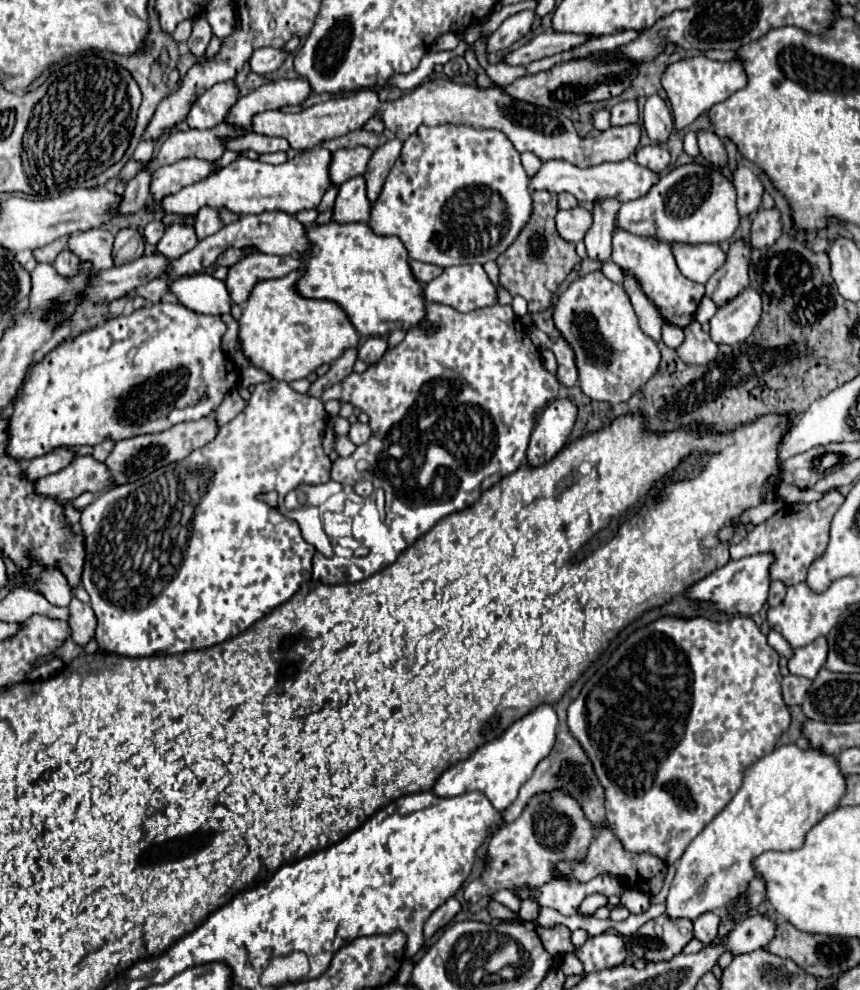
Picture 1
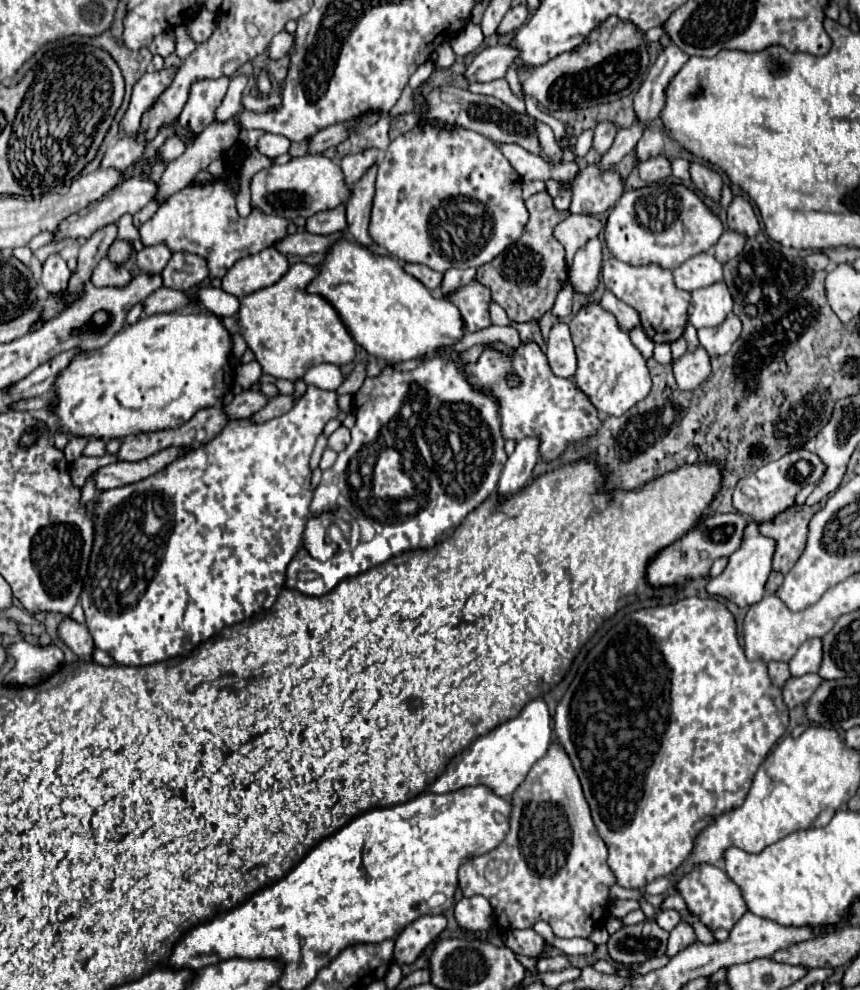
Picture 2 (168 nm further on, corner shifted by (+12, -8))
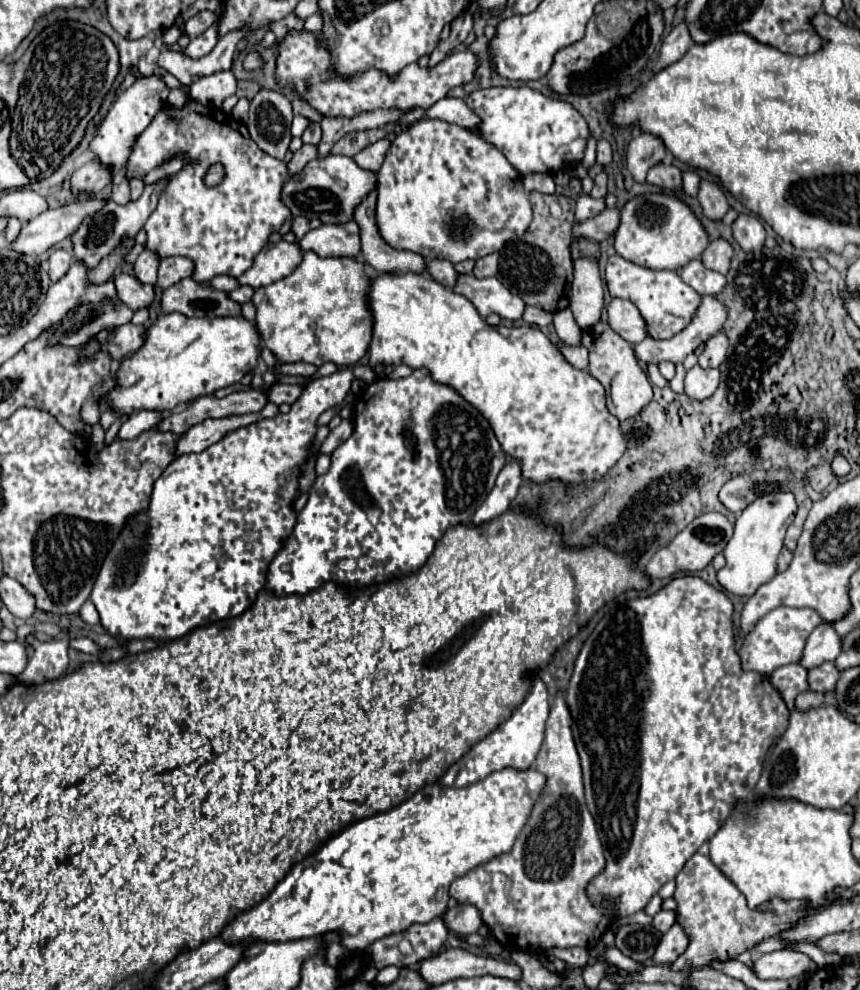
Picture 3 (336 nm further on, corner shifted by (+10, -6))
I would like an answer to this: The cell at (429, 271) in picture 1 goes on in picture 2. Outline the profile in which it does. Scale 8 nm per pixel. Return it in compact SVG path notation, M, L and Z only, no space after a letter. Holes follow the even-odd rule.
M402 262L402 268L408 272L408 274L412 274L414 278L418 278L426 288L430 288L432 292L436 292L438 288L440 288L440 284L442 284L442 272L434 272L434 270L430 270L430 268L426 268L426 266L422 266L422 264L410 264L410 262Z

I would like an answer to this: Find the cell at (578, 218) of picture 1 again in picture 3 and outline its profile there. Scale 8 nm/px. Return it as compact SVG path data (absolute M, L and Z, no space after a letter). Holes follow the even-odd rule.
M618 208L612 210L602 210L598 216L588 218L588 220L576 220L572 226L572 240L592 240L592 242L602 242L608 236L612 236L616 232L620 220L620 212Z

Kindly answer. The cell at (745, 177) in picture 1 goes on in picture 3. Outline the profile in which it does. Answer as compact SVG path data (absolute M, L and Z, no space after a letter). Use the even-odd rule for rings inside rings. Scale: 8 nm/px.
M738 214L738 218L732 224L732 232L738 244L742 246L742 250L758 250L764 246L764 238L766 238L764 226L758 218L750 214Z

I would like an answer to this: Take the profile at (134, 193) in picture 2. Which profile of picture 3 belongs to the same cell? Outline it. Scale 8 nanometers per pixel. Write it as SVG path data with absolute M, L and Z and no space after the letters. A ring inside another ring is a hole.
M84 198L54 210L46 210L28 224L24 224L18 240L12 244L22 254L44 254L64 238L72 236L80 224L104 208L108 200Z

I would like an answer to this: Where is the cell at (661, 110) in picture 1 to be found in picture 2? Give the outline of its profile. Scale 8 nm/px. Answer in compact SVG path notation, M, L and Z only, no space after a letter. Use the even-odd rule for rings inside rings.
M646 130L642 134L642 138L638 140L636 144L636 156L638 156L638 162L642 160L648 160L652 156L660 156L664 150L664 136L656 130Z

